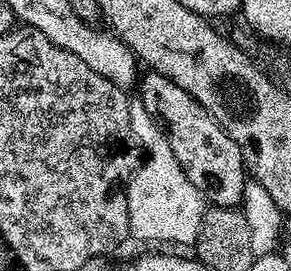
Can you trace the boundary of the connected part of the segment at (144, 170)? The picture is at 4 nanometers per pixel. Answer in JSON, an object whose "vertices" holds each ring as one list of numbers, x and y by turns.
{"vertices":[[139,99,129,100,128,120,131,136,136,136,149,153,148,162,141,169,139,166,128,182,129,234,140,241,169,241,172,245,195,246,206,208,204,196,190,179,186,179,186,171,178,167,178,159,174,159,174,151,170,151,164,130,154,120,148,106]]}

